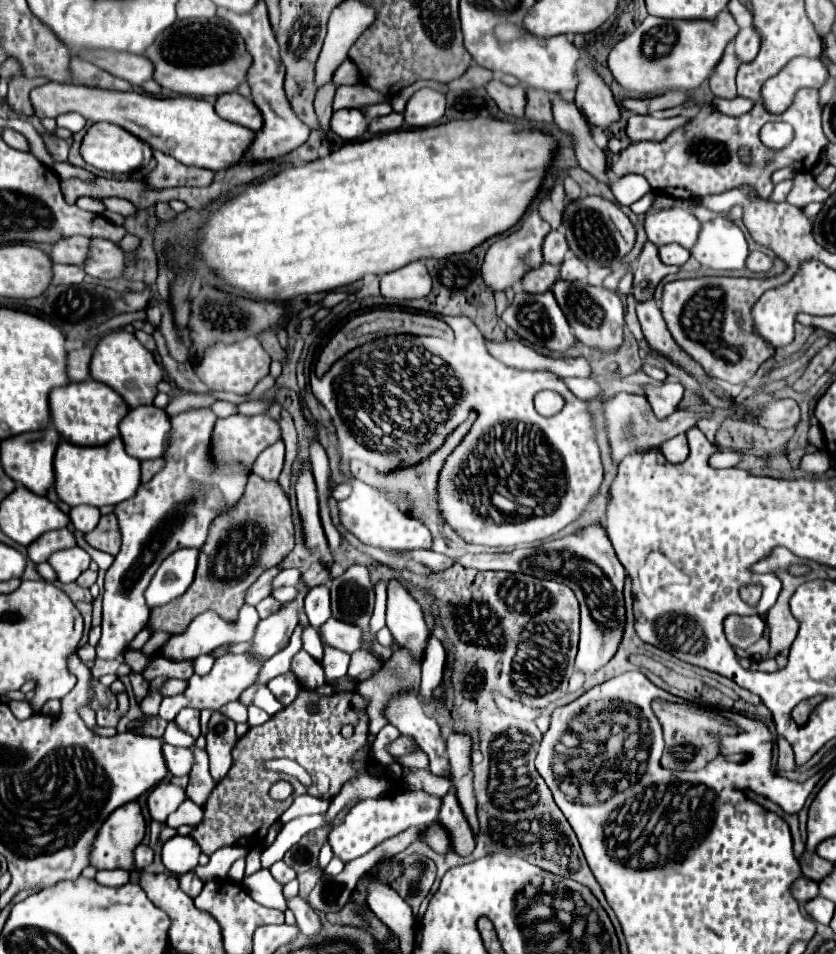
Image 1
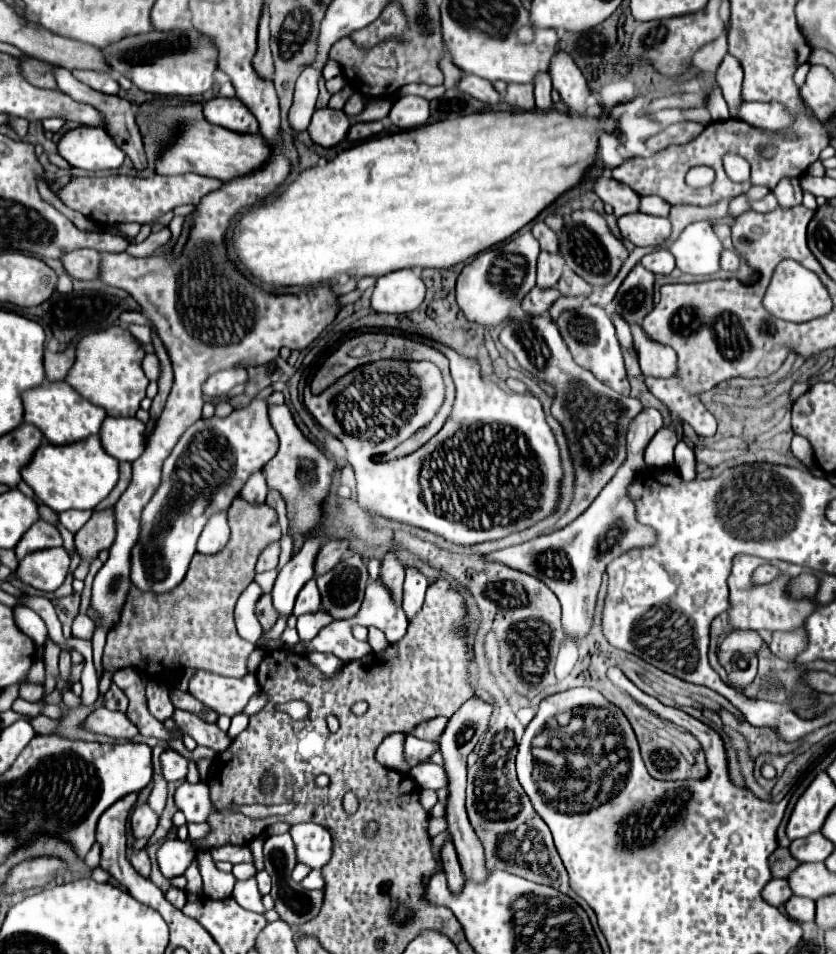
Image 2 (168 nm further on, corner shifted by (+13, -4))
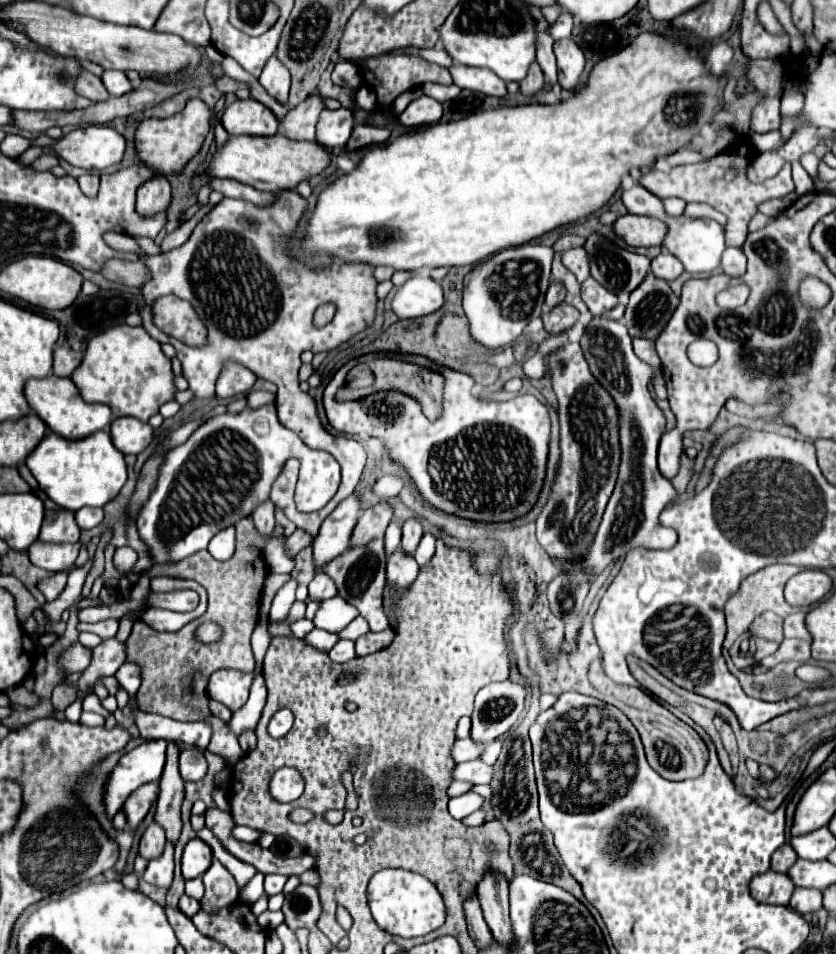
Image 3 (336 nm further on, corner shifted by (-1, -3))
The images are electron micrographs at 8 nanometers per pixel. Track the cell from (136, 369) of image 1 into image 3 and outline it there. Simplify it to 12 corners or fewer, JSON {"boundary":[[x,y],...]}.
{"boundary":[[143,327],[91,337],[71,379],[113,417],[149,421],[177,391]]}

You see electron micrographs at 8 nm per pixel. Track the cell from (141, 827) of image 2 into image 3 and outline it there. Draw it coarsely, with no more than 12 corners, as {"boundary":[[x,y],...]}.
{"boundary":[[159,823],[145,829],[139,853],[153,859],[163,853],[165,831]]}

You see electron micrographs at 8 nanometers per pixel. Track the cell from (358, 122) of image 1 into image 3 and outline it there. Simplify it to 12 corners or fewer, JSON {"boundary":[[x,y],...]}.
{"boundary":[[325,109],[317,141],[345,147],[353,133],[353,113]]}

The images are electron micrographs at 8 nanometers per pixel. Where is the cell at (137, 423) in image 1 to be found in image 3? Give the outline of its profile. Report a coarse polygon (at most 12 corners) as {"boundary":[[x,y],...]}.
{"boundary":[[117,417],[111,439],[123,455],[139,455],[153,443],[153,427]]}

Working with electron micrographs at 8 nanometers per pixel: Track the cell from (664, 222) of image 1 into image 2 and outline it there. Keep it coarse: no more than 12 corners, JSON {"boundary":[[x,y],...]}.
{"boundary":[[643,212],[621,216],[621,236],[635,246],[659,246],[671,232],[669,218]]}

